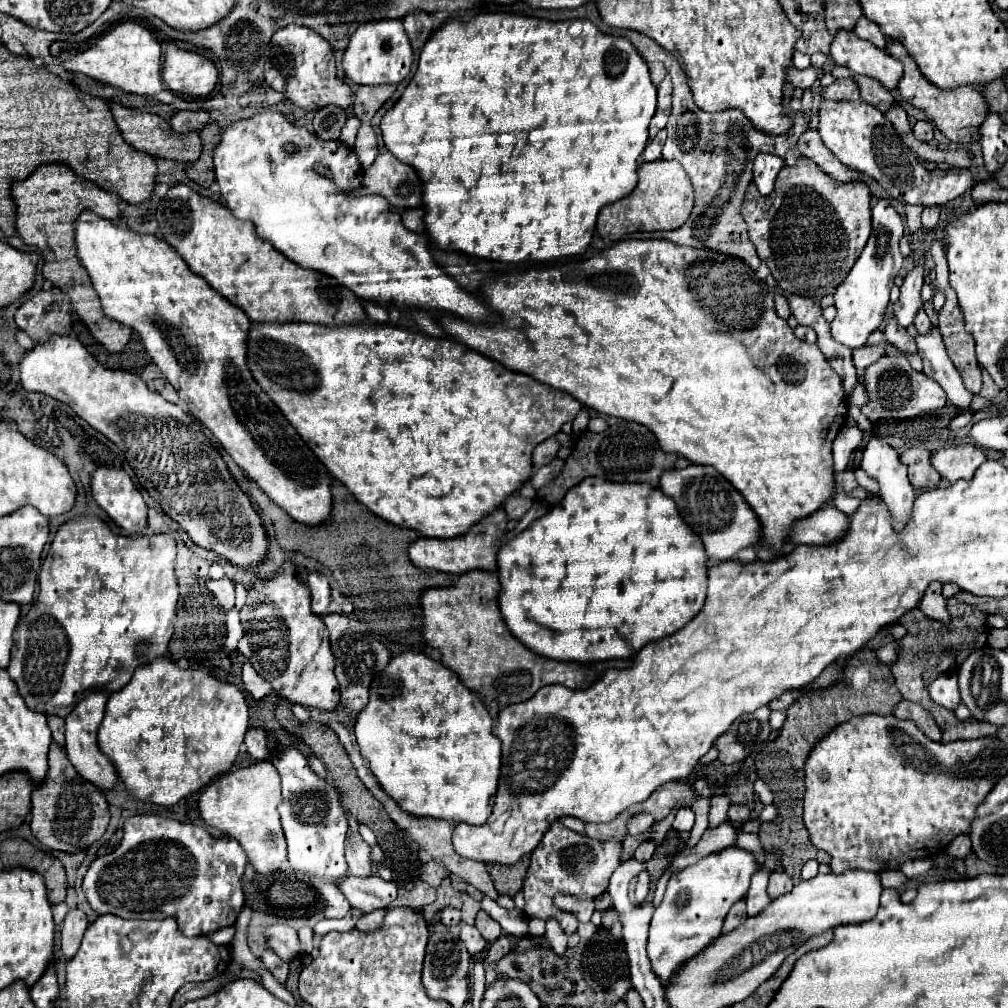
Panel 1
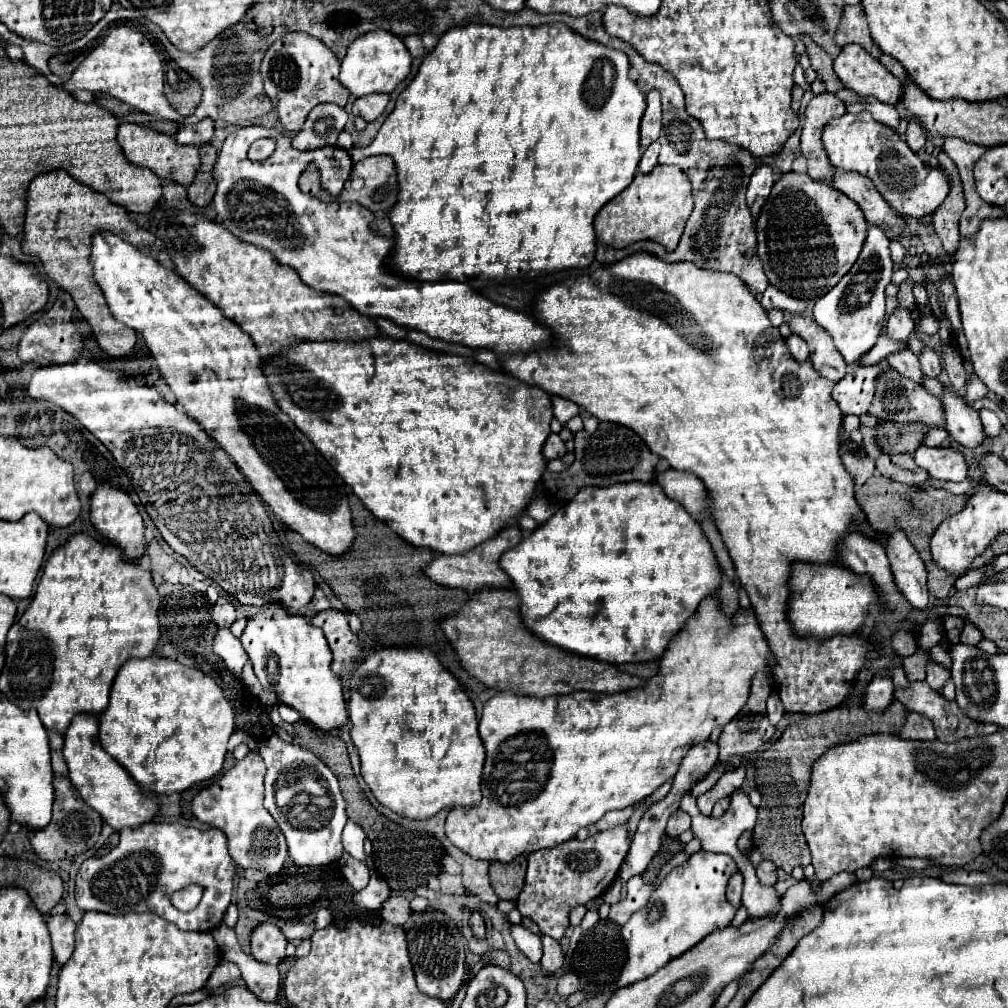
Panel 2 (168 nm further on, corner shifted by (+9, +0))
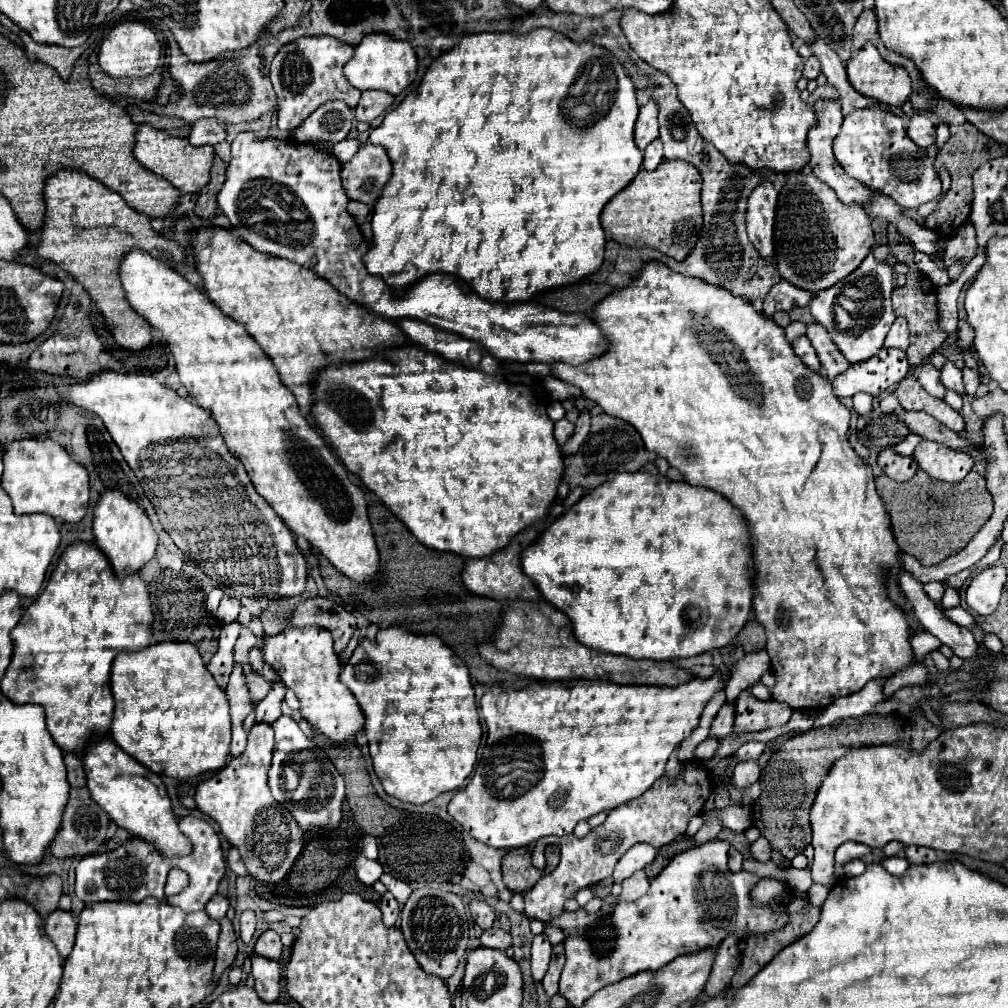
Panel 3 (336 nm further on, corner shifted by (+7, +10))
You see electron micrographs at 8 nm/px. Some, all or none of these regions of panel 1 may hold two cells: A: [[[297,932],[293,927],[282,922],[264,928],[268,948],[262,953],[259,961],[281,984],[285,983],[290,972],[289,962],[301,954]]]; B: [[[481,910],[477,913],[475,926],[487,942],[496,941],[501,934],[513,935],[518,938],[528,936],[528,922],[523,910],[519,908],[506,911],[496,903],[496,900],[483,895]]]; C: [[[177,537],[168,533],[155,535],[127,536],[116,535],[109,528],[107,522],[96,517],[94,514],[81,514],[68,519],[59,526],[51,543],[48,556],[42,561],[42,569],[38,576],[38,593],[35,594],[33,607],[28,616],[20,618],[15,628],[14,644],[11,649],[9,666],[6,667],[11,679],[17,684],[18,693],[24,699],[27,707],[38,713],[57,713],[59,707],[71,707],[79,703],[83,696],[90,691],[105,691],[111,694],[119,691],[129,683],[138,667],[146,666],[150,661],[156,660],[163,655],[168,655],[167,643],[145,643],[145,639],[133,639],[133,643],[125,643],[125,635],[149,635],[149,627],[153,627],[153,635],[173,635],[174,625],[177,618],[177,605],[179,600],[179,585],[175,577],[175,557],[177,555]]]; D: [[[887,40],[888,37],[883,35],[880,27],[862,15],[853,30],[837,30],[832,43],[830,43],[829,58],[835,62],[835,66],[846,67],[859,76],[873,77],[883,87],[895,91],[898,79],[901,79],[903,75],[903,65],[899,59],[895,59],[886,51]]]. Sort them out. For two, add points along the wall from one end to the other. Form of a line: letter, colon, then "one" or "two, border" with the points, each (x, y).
A: two, border (267, 948), (274, 950), (288, 963)
B: two, border (481, 910), (484, 910), (500, 926), (504, 933)
C: one
D: two, border (851, 30), (858, 36), (869, 40), (885, 50)

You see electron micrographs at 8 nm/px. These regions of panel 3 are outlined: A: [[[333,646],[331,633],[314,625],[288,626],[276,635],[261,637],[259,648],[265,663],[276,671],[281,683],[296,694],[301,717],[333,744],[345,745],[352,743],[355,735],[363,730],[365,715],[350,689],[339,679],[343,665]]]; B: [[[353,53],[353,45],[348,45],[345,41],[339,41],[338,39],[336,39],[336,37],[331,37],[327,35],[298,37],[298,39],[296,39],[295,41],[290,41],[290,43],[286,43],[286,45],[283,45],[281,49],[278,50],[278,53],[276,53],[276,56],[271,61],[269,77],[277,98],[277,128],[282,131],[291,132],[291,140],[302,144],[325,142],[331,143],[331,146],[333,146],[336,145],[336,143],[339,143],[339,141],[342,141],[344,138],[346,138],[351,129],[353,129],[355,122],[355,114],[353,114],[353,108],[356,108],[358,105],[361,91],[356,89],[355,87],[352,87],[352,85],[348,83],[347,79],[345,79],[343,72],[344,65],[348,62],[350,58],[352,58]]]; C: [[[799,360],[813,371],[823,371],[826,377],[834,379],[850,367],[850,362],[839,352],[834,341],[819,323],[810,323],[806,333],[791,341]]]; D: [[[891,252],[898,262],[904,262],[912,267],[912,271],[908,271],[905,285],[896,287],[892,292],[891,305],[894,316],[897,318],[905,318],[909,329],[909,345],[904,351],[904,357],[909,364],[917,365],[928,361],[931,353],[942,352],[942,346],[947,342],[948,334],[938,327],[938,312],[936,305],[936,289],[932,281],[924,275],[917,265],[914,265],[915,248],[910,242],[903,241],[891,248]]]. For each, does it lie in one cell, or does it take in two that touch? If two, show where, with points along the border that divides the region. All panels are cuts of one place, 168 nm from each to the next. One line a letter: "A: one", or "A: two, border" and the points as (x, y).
A: one
B: two, border (352, 108), (342, 99), (328, 99), (320, 104), (292, 132)
C: two, border (805, 334), (819, 361), (820, 370)
D: one

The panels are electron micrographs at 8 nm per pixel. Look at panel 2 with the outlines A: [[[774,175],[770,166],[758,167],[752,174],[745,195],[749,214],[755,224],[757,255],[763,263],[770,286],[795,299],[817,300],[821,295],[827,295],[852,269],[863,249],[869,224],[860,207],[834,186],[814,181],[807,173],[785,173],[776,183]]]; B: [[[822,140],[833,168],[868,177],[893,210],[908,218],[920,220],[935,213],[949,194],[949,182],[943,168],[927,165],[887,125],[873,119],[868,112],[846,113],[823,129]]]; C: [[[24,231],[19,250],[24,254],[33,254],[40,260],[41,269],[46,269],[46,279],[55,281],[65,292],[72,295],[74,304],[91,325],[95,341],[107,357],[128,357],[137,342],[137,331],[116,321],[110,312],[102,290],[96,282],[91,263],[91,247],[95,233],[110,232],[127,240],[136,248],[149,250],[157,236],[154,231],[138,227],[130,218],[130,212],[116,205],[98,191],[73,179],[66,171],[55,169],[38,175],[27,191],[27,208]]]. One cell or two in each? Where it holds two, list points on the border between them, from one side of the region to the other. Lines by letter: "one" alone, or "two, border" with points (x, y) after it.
A: two, border (775, 183), (758, 213), (758, 218), (754, 221)
B: one
C: one

